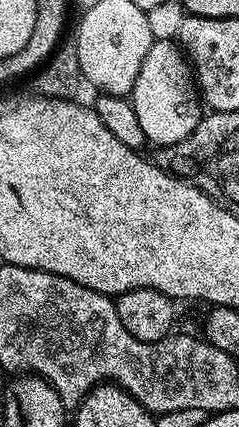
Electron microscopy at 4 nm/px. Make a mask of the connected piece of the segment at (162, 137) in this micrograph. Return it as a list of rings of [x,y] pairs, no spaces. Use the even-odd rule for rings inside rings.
[[[155,40],[148,50],[144,66],[140,66],[140,74],[136,74],[132,103],[151,145],[175,144],[196,130],[204,115],[204,104],[190,62],[174,40]]]

